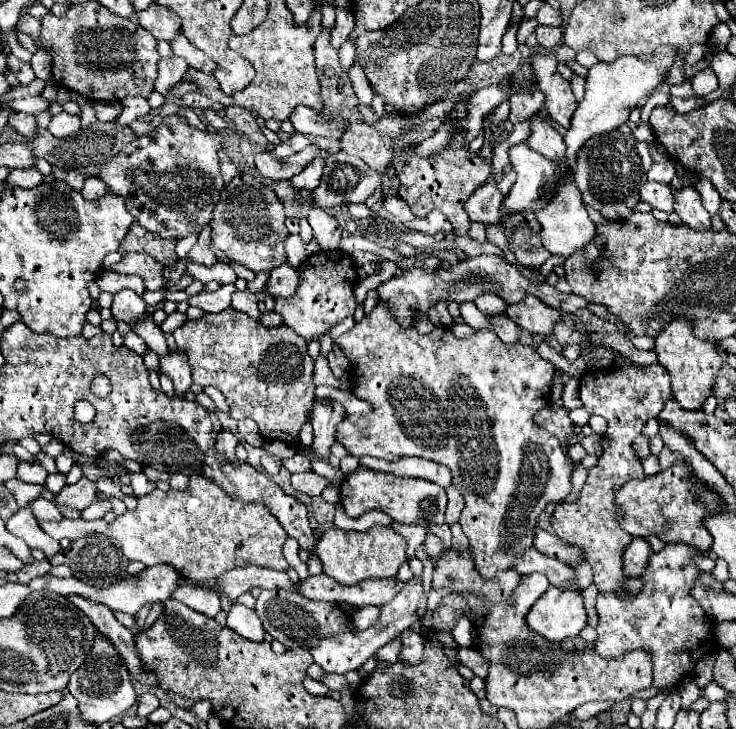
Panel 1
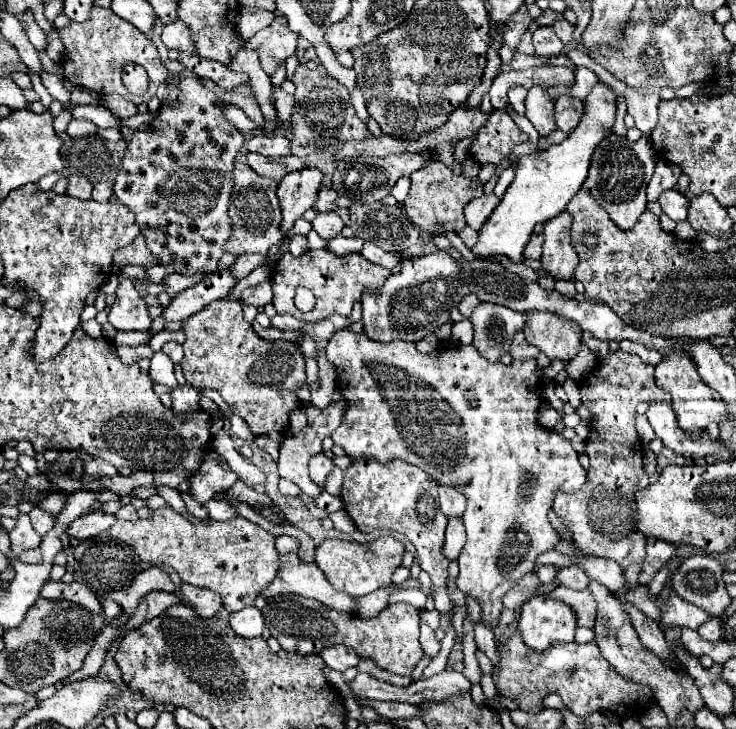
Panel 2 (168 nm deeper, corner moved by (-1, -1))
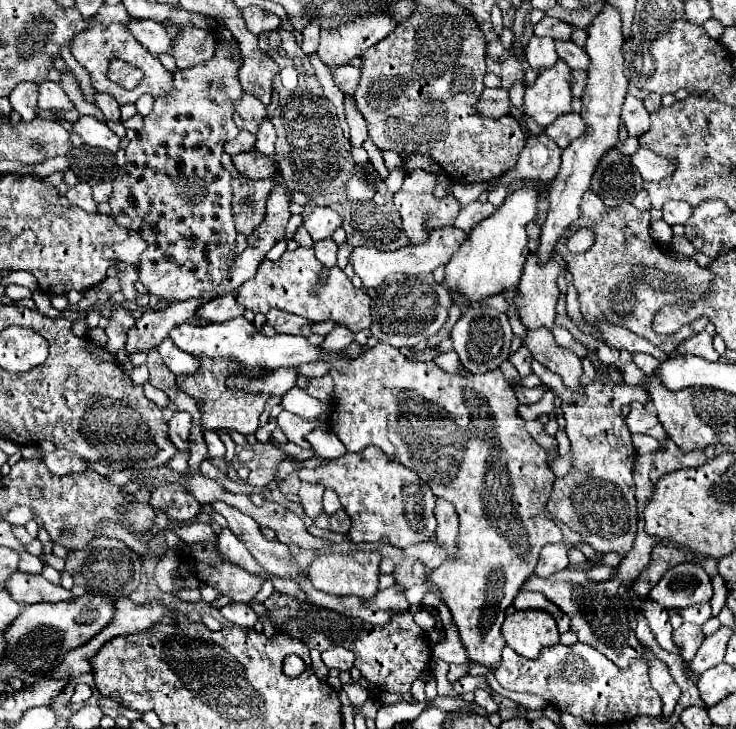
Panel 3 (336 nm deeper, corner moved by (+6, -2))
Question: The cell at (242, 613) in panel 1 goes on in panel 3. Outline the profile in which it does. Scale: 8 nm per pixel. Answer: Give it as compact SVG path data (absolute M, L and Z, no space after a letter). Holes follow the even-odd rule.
M229 603L229 605L225 605L225 607L221 609L221 615L223 615L229 623L239 625L239 627L245 627L245 629L253 627L253 625L259 621L257 613L255 613L247 603Z

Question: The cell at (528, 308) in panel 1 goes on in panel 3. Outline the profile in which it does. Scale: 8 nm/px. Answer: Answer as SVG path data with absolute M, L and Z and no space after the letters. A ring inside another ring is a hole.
M545 327L527 329L525 345L539 363L543 363L547 369L555 371L557 375L561 375L563 383L569 389L573 389L573 391L581 389L581 383L579 383L581 361L579 361L579 357L575 353L571 353L569 349L557 345L549 329L545 329Z

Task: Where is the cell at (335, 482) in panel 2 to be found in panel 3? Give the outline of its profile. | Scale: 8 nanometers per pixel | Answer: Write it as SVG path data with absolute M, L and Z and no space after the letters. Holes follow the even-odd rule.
M325 489L325 495L323 495L323 509L325 509L325 513L329 513L329 515L341 509L341 503L339 503L335 491Z

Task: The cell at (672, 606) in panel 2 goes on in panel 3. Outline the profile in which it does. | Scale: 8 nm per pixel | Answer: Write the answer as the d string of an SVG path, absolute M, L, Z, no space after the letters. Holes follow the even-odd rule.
M709 605L685 607L685 609L679 609L679 615L683 617L683 621L695 623L695 625L703 625L703 623L711 617L711 607L709 607Z

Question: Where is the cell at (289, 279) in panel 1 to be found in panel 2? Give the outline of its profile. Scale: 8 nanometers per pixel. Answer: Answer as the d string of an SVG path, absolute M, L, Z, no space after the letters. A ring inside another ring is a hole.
M262 282L258 286L246 288L240 294L240 302L242 304L250 304L250 306L256 306L256 308L266 306L270 300L272 300L272 286L270 286L270 282Z

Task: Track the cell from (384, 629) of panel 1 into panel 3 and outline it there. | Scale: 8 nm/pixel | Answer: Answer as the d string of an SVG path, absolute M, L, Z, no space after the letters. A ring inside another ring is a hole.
M331 647L321 653L321 659L329 669L349 671L353 667L353 653L347 651L345 647Z

